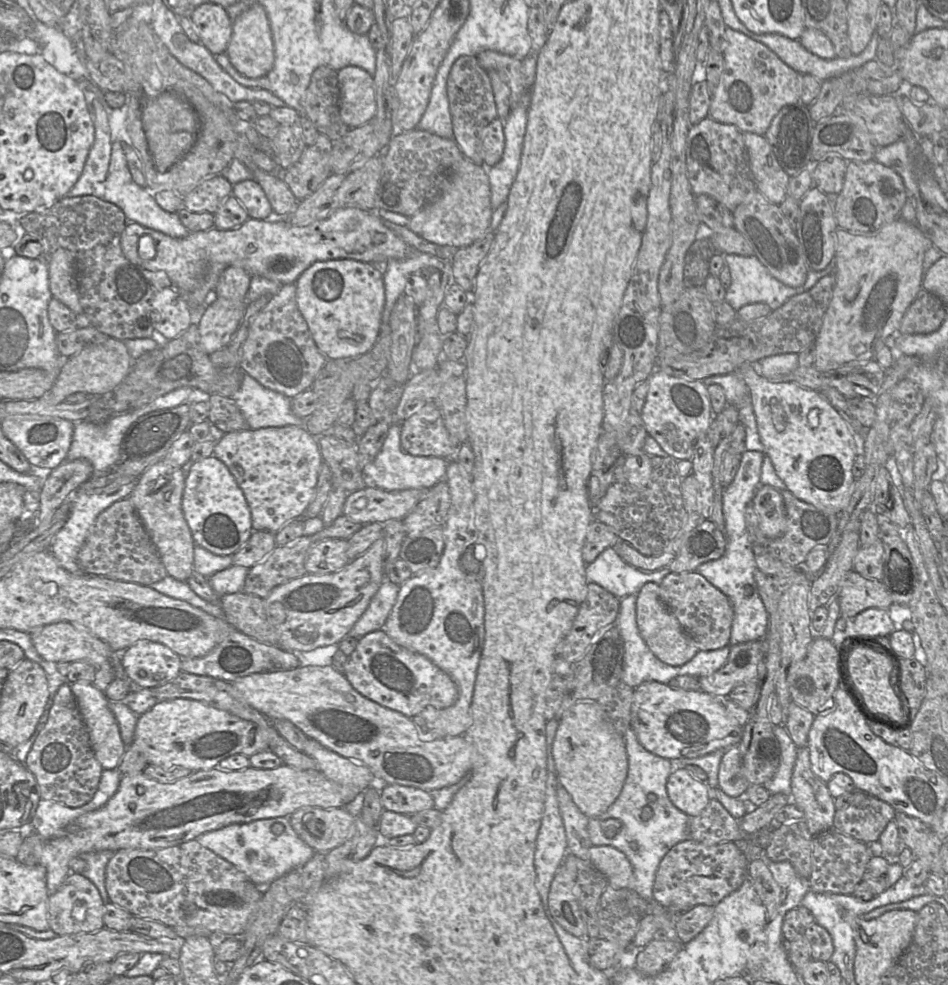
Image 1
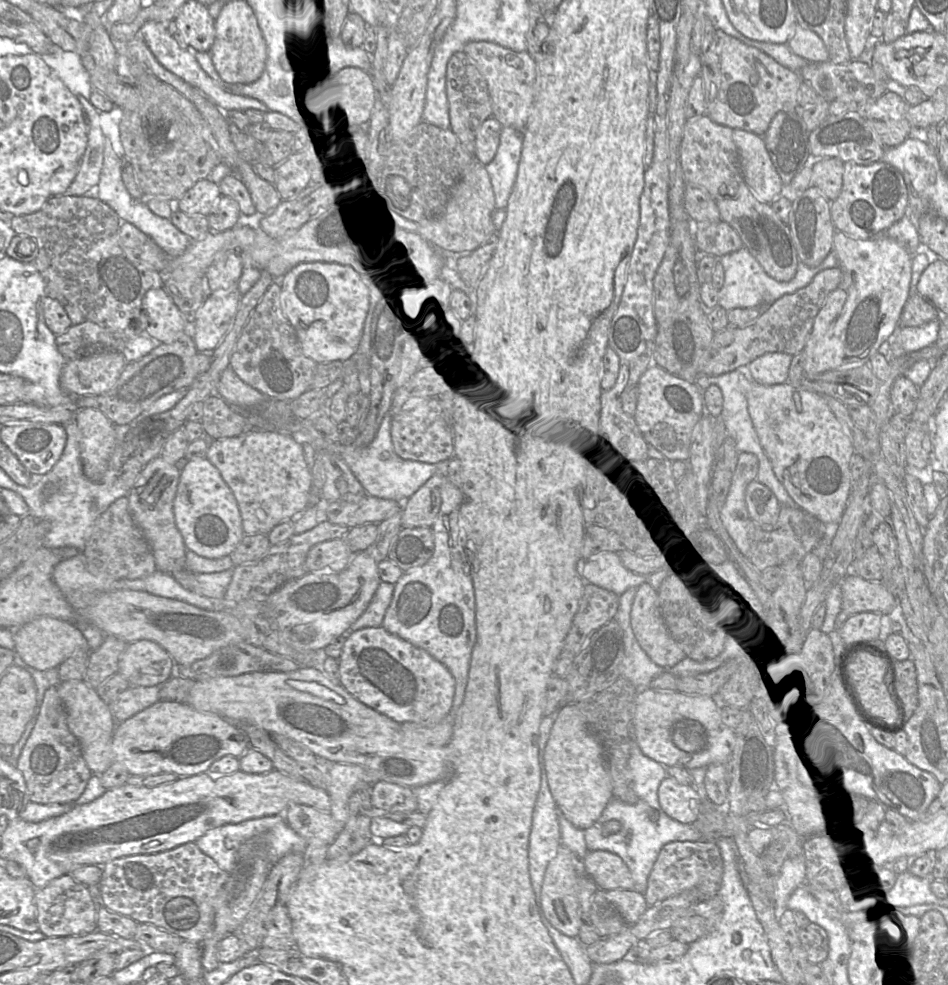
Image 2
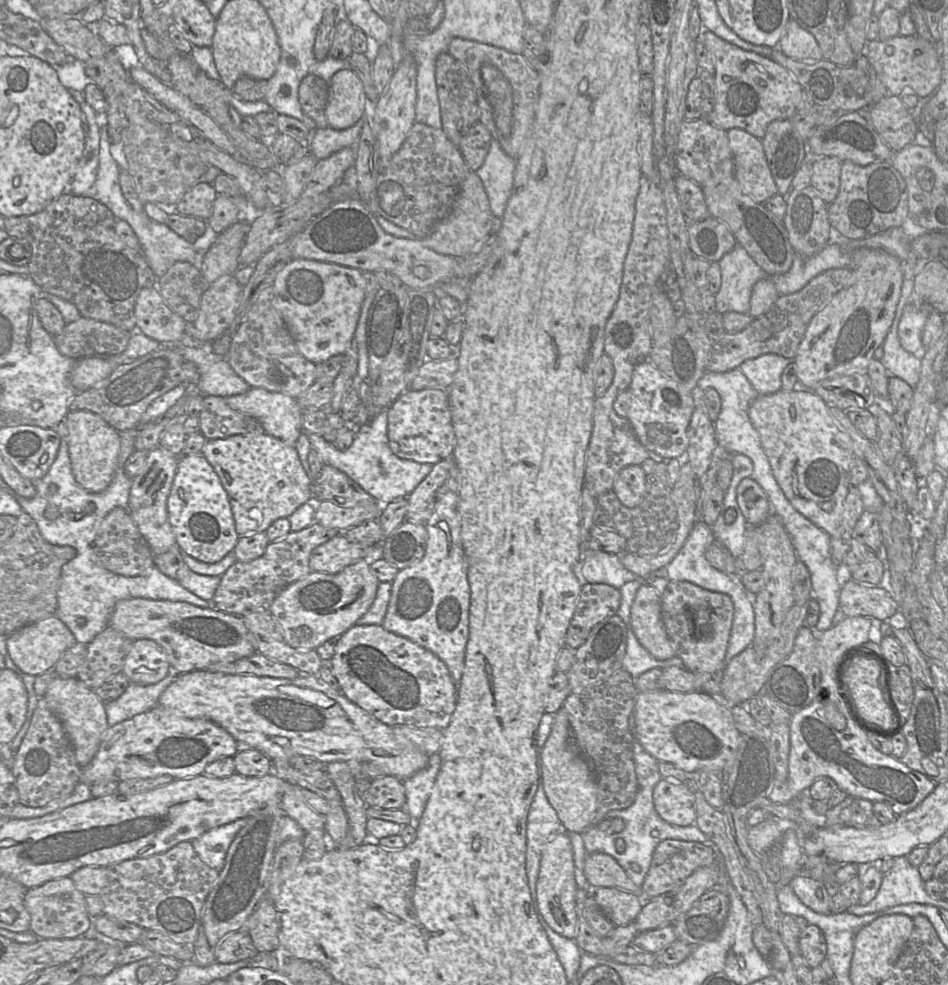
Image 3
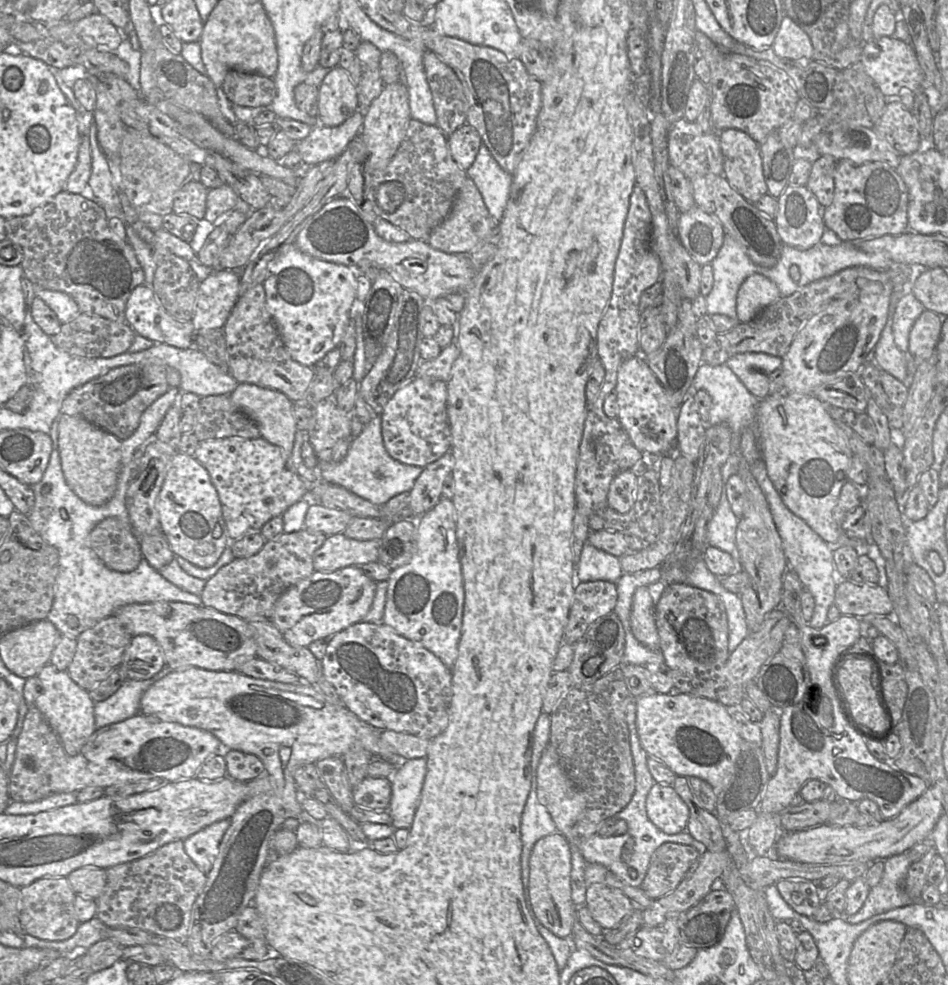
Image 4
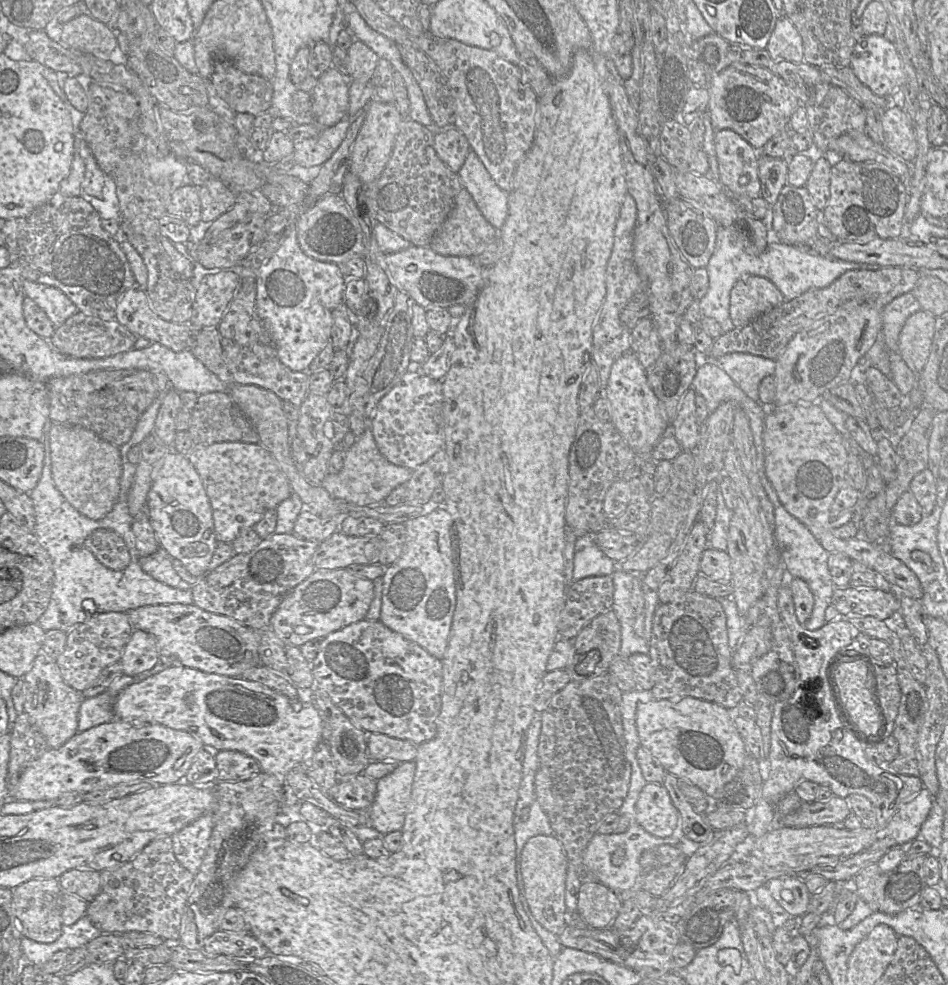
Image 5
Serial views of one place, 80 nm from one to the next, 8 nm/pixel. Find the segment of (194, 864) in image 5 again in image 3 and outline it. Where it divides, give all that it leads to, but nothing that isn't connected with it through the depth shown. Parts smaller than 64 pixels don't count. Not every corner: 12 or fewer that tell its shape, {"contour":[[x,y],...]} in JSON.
{"contour":[[238,819],[190,842],[207,866],[220,872],[231,842],[245,823]]}

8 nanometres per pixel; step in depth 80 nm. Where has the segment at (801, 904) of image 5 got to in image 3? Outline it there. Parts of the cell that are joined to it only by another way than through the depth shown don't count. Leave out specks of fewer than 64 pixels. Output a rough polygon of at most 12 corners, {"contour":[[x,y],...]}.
{"contour":[[797,876],[789,886],[811,910],[830,913],[831,894],[823,882]]}

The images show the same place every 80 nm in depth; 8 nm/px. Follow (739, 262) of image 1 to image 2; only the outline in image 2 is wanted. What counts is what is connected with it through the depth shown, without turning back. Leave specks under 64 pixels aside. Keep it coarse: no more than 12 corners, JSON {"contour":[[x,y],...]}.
{"contour":[[745,247],[718,260],[718,305],[766,308],[838,267],[831,251],[816,267],[799,261],[794,278],[771,278]]}

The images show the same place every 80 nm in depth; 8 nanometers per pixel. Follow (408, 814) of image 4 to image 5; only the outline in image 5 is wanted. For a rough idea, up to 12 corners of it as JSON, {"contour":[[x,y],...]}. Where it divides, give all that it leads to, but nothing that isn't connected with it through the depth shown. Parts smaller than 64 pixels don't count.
{"contour":[[415,762],[376,780],[368,822],[380,834],[401,831]]}

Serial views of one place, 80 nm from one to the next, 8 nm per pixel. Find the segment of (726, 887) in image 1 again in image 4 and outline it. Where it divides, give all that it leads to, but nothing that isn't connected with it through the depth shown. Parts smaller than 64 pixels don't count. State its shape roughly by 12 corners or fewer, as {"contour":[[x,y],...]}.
{"contour":[[666,842],[652,854],[642,890],[677,888],[701,853]]}

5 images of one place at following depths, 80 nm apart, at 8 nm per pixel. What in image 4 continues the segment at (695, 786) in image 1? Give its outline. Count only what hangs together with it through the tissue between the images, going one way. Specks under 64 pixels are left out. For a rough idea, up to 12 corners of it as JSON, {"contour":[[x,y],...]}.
{"contour":[[654,783],[649,820],[666,834],[686,830],[689,808],[672,785]]}

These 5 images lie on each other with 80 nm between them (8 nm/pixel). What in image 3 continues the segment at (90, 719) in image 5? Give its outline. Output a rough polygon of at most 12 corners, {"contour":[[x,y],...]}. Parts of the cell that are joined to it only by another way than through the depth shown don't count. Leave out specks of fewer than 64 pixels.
{"contour":[[178,675],[155,684],[130,683],[105,703],[109,726],[158,704]]}

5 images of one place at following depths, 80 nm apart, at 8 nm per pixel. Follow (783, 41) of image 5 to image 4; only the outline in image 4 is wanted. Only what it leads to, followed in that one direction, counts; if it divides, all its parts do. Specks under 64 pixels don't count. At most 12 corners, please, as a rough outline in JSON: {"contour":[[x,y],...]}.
{"contour":[[785,16],[770,47],[793,61],[813,60],[809,36]]}

